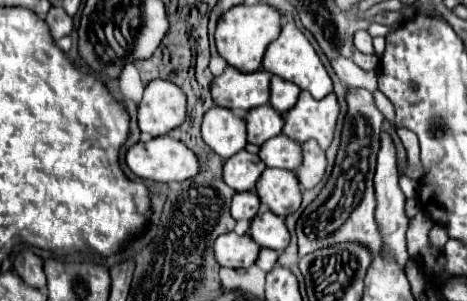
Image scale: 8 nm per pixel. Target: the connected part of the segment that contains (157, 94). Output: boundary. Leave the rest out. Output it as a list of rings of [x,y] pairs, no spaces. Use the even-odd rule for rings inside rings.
[[[154,79],[148,83],[138,105],[138,127],[150,137],[166,135],[186,119],[186,95],[170,81]]]

